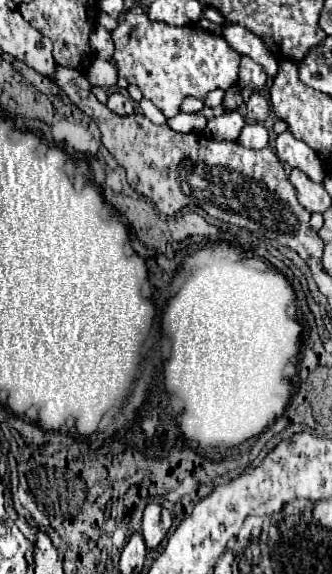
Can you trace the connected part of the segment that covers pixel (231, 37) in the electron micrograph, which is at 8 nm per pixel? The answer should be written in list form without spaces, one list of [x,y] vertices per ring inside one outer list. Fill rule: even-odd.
[[[223,23],[223,37],[241,55],[249,55],[253,61],[263,63],[263,69],[269,77],[275,77],[279,73],[279,61],[277,57],[265,47],[263,39],[253,35],[249,29],[237,25],[237,23]]]

